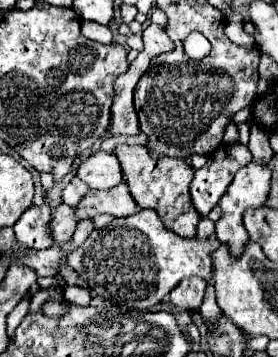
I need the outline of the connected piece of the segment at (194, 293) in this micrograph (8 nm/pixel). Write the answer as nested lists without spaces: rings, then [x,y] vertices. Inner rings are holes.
[[[196,277],[182,279],[180,285],[172,289],[170,303],[186,311],[196,311],[204,299],[204,287],[206,287],[204,279],[196,279]]]

